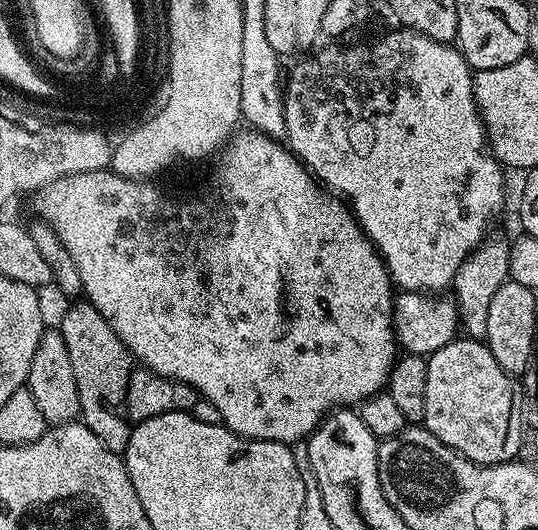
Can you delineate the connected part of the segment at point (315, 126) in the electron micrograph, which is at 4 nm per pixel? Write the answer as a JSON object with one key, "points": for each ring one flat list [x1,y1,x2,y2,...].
{"points":[[395,28,389,34,376,38,373,42,356,42,353,46,344,44,324,44,313,49,292,71,287,71,284,86,284,119,286,120,286,145,300,163,308,169,308,173,339,196,356,215,356,223,364,229,364,235,376,246,377,252,384,257,393,283,404,292,444,292,453,285,456,273,477,246,485,241,484,233,488,225,504,210,504,174,505,167,492,154,488,144,488,134,484,130,484,122,480,118,480,109,474,100,472,87,473,69,464,55,455,45,430,40,430,36,420,34,416,30]]}

